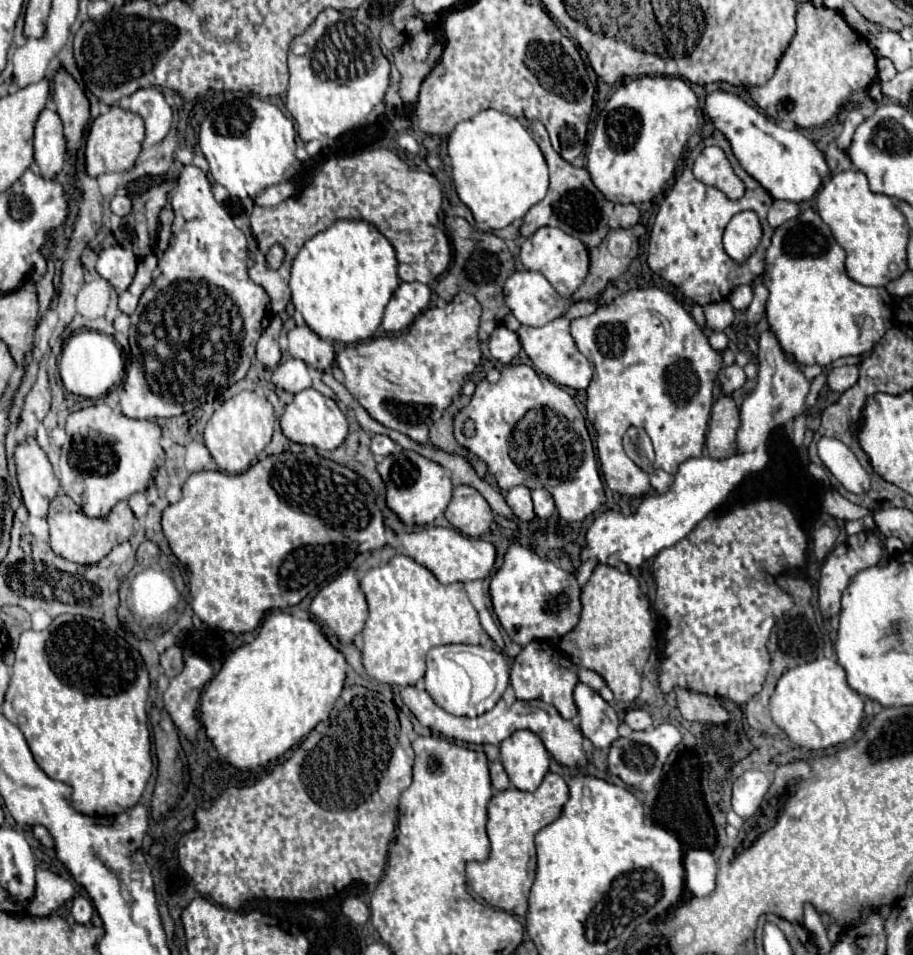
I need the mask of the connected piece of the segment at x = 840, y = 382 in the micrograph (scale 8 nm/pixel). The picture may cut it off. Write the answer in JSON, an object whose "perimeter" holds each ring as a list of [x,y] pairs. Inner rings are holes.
{"perimeter":[[[837,366],[827,372],[827,386],[831,392],[845,392],[857,382],[857,366]]]}

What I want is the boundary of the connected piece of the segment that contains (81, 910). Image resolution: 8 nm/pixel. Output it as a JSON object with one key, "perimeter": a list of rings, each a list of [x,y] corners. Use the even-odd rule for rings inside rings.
{"perimeter":[[[75,896],[75,898],[73,898],[71,914],[73,914],[75,922],[79,922],[79,924],[87,924],[87,922],[91,922],[93,906],[91,906],[89,898],[85,898],[85,896]]]}

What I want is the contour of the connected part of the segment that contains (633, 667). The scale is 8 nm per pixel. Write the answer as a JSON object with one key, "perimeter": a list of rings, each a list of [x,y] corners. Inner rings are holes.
{"perimeter":[[[599,564],[581,592],[581,604],[579,624],[561,638],[559,648],[577,666],[595,670],[611,688],[615,700],[633,702],[641,692],[641,672],[653,642],[651,610],[639,582],[629,572],[623,574],[613,566]]]}

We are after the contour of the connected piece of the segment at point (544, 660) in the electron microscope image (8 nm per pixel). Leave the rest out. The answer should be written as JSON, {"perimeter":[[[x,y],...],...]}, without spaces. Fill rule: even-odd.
{"perimeter":[[[529,642],[521,654],[515,658],[511,668],[511,686],[519,700],[539,698],[547,704],[553,704],[563,718],[573,718],[577,714],[577,706],[573,702],[573,688],[577,684],[577,676],[559,664],[559,656],[543,642]]]}

